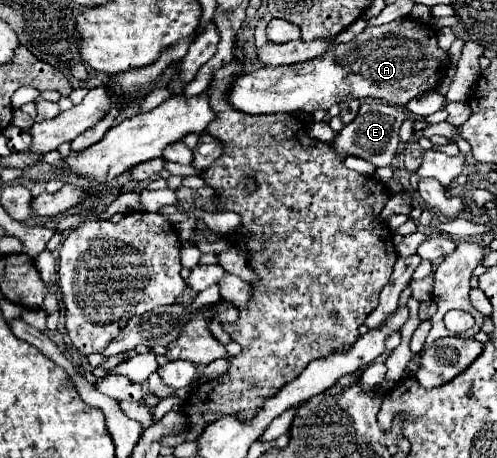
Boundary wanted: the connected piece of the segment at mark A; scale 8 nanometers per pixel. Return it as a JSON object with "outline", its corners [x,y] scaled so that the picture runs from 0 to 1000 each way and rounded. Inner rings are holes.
{"outline":[[[803,39],[771,57],[738,57],[726,74],[718,74],[698,96],[666,96],[654,118],[602,140],[581,144],[533,144],[517,157],[489,162],[477,170],[461,201],[461,223],[469,236],[493,249],[553,249],[553,245],[634,245],[662,240],[670,227],[682,227],[702,214],[759,214],[779,227],[811,231],[827,214],[839,214],[871,192],[879,192],[899,157],[903,122],[879,100],[879,83],[855,83],[851,48],[827,39]]]}

